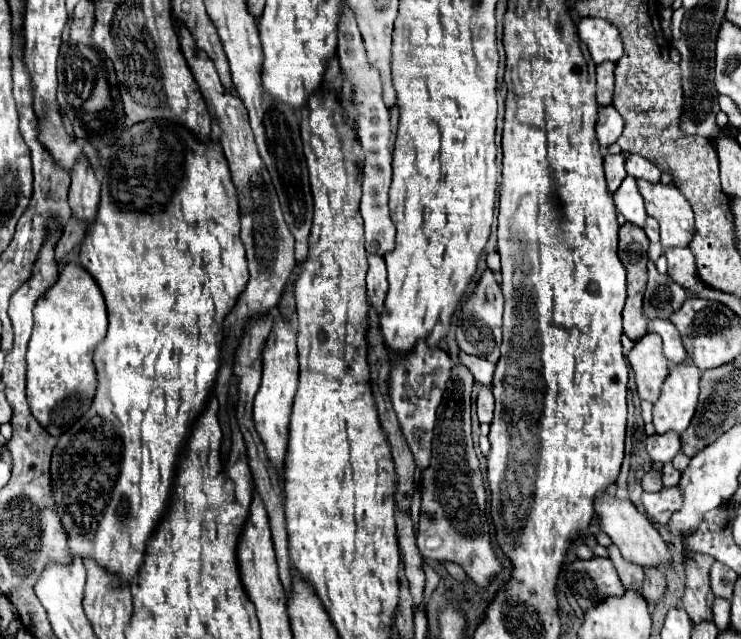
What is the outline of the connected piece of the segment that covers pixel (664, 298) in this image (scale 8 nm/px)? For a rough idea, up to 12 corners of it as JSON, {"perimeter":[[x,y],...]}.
{"perimeter":[[647,263],[643,309],[649,319],[669,319],[687,293]]}

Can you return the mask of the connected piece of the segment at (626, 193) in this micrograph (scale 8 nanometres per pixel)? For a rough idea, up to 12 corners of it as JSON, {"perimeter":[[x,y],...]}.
{"perimeter":[[633,177],[613,193],[617,211],[637,227],[647,213]]}

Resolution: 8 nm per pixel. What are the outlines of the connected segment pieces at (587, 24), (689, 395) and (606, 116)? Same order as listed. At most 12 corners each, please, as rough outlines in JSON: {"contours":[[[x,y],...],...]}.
{"contours":[[[583,17],[581,41],[595,63],[619,61],[619,29],[605,19]],[[671,363],[653,405],[657,433],[683,433],[697,407],[701,371]],[[613,105],[599,107],[597,139],[609,147],[623,131]]]}

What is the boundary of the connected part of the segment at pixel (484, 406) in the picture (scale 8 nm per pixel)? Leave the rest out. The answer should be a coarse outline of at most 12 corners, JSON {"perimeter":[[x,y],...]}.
{"perimeter":[[479,385],[477,417],[481,423],[493,419],[493,393]]}

